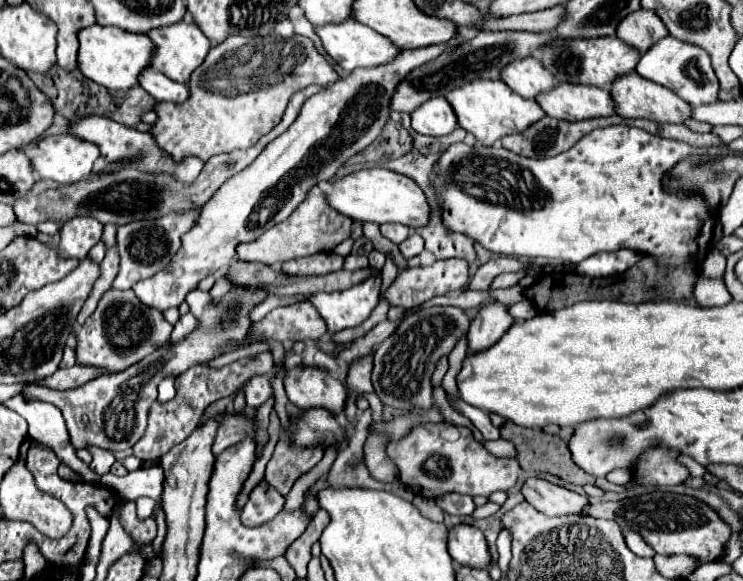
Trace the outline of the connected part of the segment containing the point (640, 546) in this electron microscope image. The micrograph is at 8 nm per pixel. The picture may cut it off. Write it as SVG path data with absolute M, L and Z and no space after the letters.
M625 531L623 535L625 535L627 547L629 547L635 555L639 555L639 557L653 557L653 555L655 555L655 551L651 551L651 547L647 547L647 543L645 543L637 533Z

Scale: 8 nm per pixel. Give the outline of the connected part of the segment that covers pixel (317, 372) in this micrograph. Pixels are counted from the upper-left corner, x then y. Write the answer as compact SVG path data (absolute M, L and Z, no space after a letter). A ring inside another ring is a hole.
M293 365L287 367L283 379L287 397L299 409L325 407L335 415L343 411L347 401L345 385L335 379L327 369L315 365Z

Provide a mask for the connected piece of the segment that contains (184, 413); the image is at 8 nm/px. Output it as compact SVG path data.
M269 351L259 353L255 357L249 359L241 359L235 363L229 363L221 369L211 369L207 365L201 367L191 367L189 371L185 371L183 375L179 375L175 379L175 389L177 395L167 401L167 403L153 403L151 411L149 411L149 425L145 435L135 443L133 447L133 455L141 461L153 461L153 459L161 459L161 455L165 455L173 445L181 443L183 439L187 439L191 435L191 431L199 425L203 411L223 399L233 395L247 379L251 379L253 375L269 375L273 369L273 355Z

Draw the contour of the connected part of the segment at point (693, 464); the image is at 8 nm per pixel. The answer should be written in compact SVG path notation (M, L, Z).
M681 455L679 461L689 469L689 473L691 473L693 477L703 477L703 475L705 475L705 467L699 465L695 459L691 459L691 457L687 457L687 455Z

